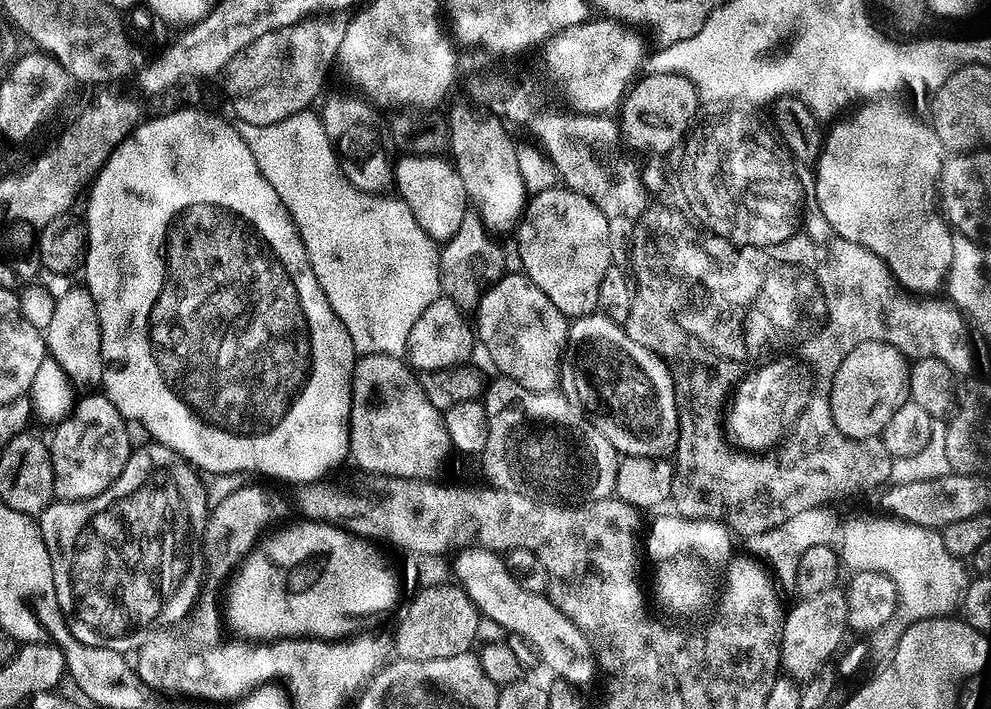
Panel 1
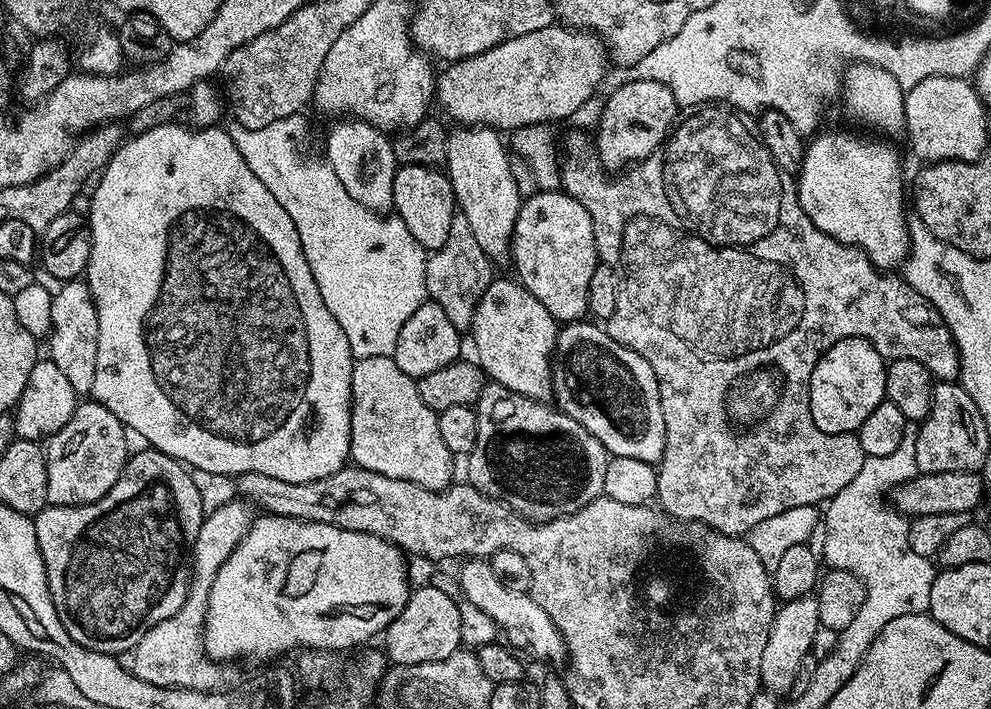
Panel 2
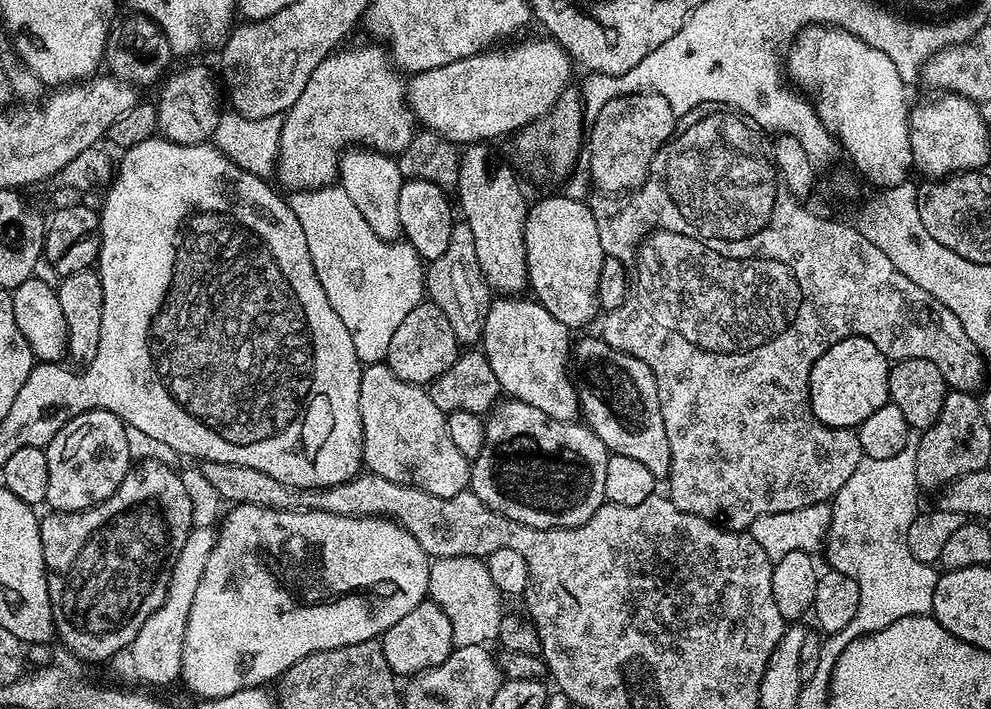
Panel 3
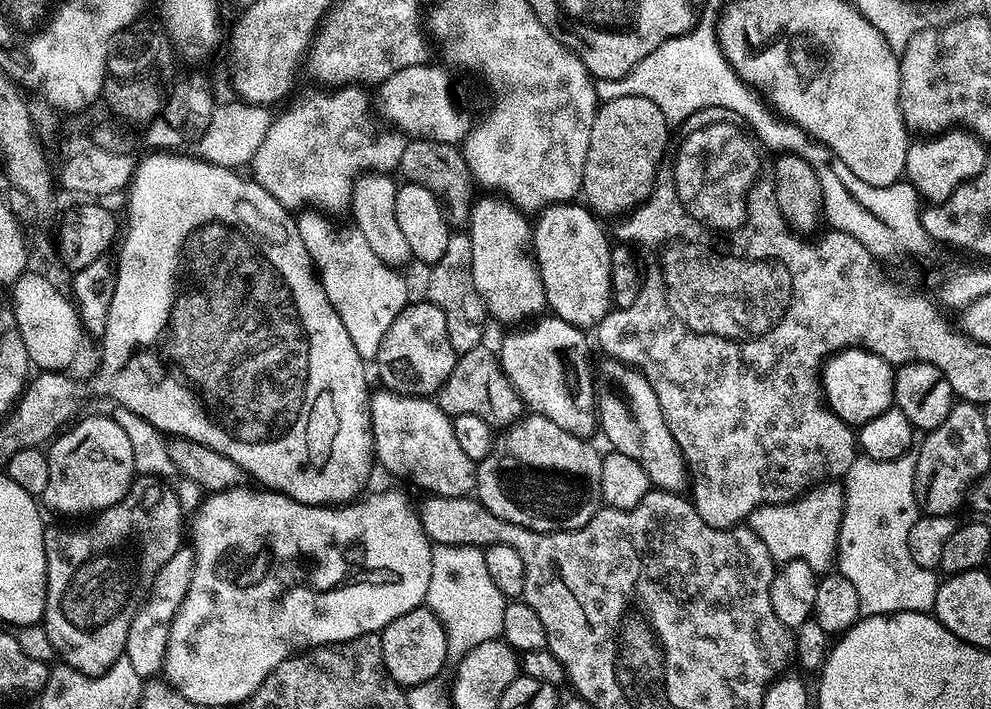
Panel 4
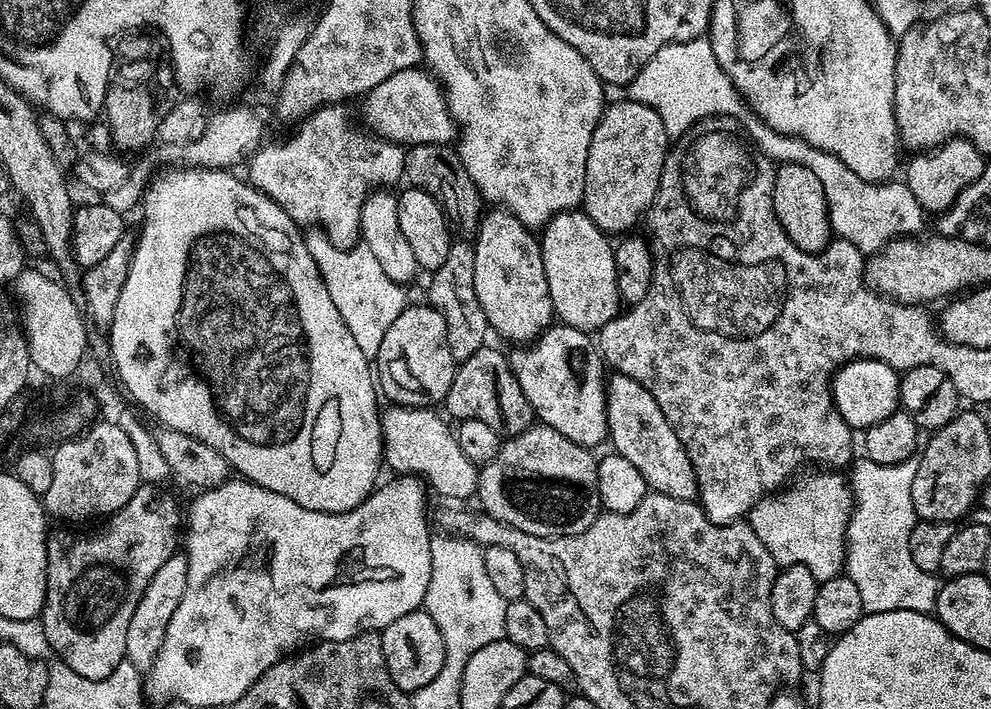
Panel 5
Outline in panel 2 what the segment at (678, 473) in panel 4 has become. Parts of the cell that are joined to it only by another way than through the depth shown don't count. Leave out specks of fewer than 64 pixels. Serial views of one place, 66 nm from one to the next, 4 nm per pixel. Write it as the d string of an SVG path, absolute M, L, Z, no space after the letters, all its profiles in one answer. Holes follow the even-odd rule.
M592 322L584 323L565 323L556 333L552 385L560 411L574 417L583 428L590 430L590 434L594 434L594 438L598 438L598 442L602 442L604 449L612 456L638 458L638 462L659 465L664 457L666 422L662 418L660 383L650 362L634 350L614 342L603 327Z

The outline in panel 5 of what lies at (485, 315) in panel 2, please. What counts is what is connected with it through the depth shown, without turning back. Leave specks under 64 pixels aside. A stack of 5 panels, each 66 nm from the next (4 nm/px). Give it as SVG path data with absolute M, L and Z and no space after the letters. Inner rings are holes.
M563 322L547 328L537 340L527 346L516 346L508 356L508 365L512 367L514 378L518 378L518 386L522 386L522 394L526 394L526 402L530 402L535 419L541 424L558 430L558 434L566 434L570 442L578 442L578 446L595 449L596 444L608 440L608 398L606 395L606 365L587 332L579 332Z

